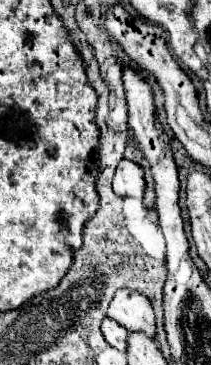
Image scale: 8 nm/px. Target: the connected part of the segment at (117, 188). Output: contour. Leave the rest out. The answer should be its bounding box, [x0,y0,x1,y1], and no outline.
[112,160,146,198]

